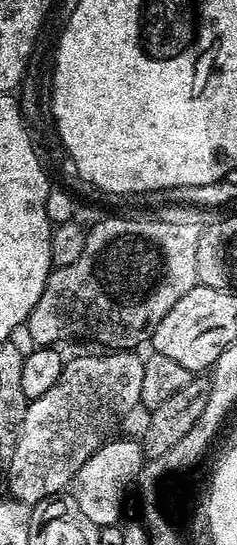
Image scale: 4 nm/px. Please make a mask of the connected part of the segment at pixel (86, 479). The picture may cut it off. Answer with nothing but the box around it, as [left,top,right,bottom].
[72,438,144,528]

